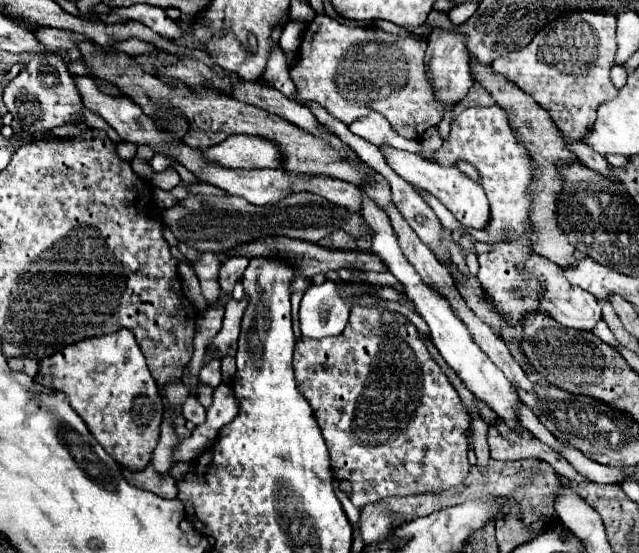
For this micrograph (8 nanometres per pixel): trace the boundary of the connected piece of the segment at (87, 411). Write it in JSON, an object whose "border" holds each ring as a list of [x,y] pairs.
{"border":[[[121,327],[109,335],[77,341],[41,359],[35,381],[47,389],[63,391],[93,437],[119,465],[129,471],[141,471],[149,465],[159,439],[163,403],[159,387],[129,329]]]}

